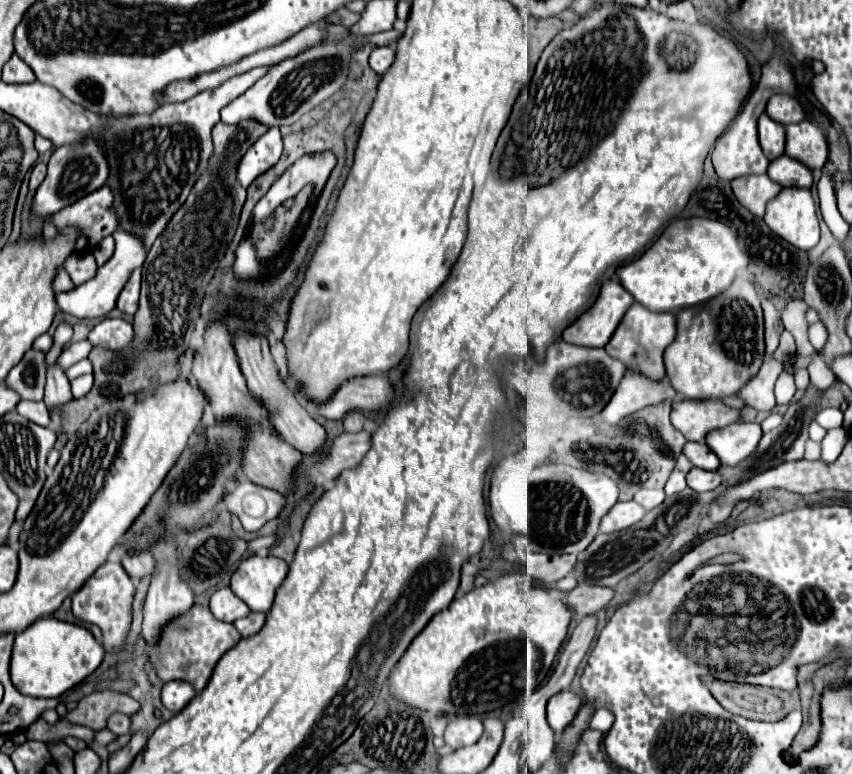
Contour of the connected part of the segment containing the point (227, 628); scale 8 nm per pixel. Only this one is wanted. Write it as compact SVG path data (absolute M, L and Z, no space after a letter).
M194 604L188 612L172 618L168 624L164 624L158 642L146 644L146 658L148 662L154 666L158 678L162 682L170 682L170 680L186 680L194 686L196 692L202 692L214 672L214 666L218 664L218 660L224 656L224 652L228 652L230 648L234 648L240 642L240 634L236 632L236 628L232 624L226 624L218 618L214 618L208 612L208 606L202 604Z

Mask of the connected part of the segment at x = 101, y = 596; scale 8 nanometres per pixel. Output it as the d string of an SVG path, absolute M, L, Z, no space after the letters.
M108 560L72 596L72 612L80 620L96 624L104 634L104 648L108 652L116 652L122 646L124 636L126 636L126 632L130 628L130 620L132 620L130 604L132 604L132 598L134 598L134 584L130 580L130 576L126 576L126 570L122 568L120 562L110 562Z

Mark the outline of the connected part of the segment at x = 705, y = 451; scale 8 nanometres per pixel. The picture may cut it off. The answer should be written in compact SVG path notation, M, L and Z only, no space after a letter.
M688 442L684 446L684 456L698 468L702 470L718 470L720 468L720 460L718 456L706 446L706 444L700 444L700 442Z

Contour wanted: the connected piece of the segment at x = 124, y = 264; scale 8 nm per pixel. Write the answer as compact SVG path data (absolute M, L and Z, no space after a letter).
M116 230L112 236L116 240L116 252L102 268L98 268L96 276L84 284L72 288L70 292L56 294L56 304L62 312L76 316L76 318L106 318L108 312L112 308L116 308L116 298L118 298L120 290L124 288L130 272L134 268L142 266L142 262L146 258L146 248L142 246L142 240L138 240L136 236L132 236L128 232Z

